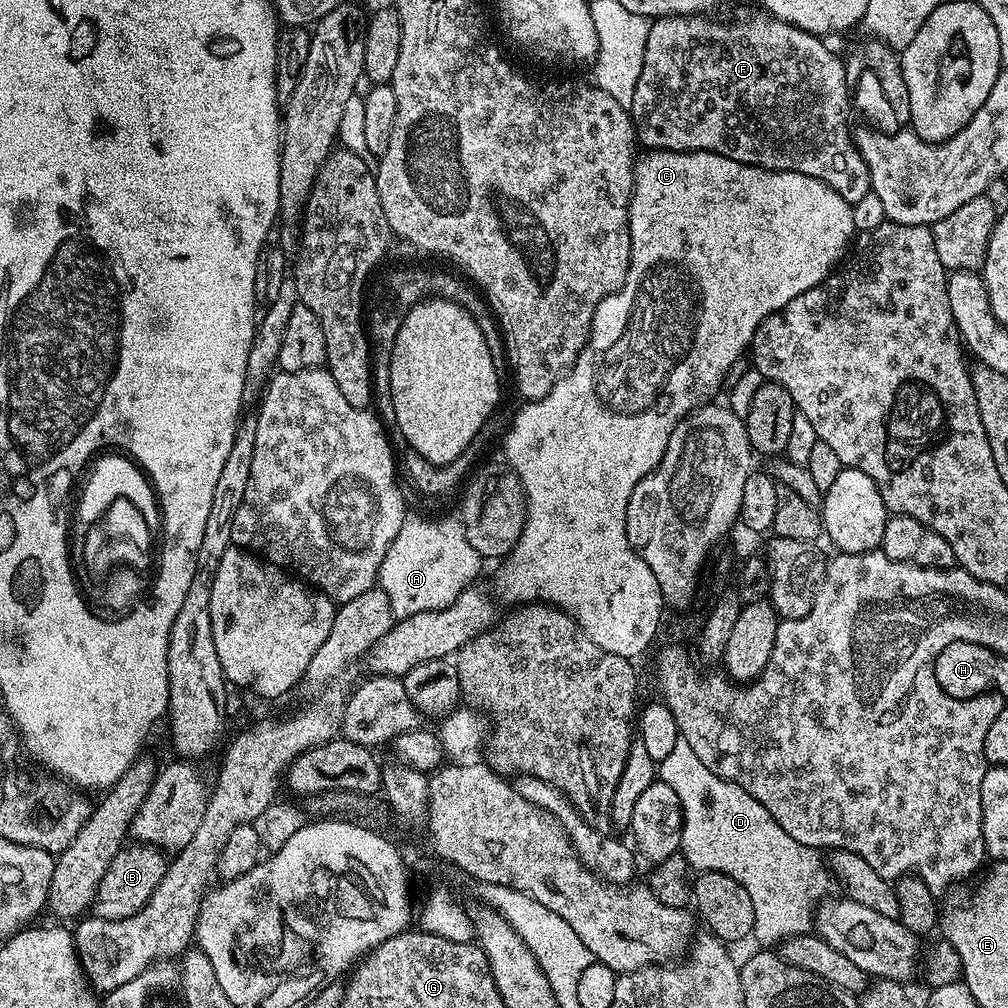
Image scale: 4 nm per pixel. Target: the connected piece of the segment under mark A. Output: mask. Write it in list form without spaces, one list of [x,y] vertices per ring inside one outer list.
[[[405,515],[402,530],[398,530],[398,538],[386,550],[386,558],[382,558],[378,587],[390,598],[393,617],[403,618],[419,612],[433,612],[436,608],[445,608],[455,604],[458,594],[464,590],[480,572],[482,557],[468,541],[468,531],[459,519],[431,520],[428,516]]]

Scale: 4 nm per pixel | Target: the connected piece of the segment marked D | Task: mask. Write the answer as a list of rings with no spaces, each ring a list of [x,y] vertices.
[[[681,738],[674,742],[674,750],[670,750],[666,759],[659,761],[658,776],[663,784],[674,790],[674,794],[678,794],[680,812],[684,816],[684,825],[680,831],[680,852],[693,869],[700,872],[720,871],[745,888],[754,908],[755,939],[783,942],[789,936],[805,935],[813,927],[814,909],[828,892],[828,880],[830,884],[830,872],[821,853],[790,838],[790,834],[786,834],[786,830],[782,830],[782,826],[774,822],[766,806],[762,806],[746,790],[742,790],[742,786],[724,780],[717,772],[712,771],[702,759],[701,753],[692,749],[688,740]]]

